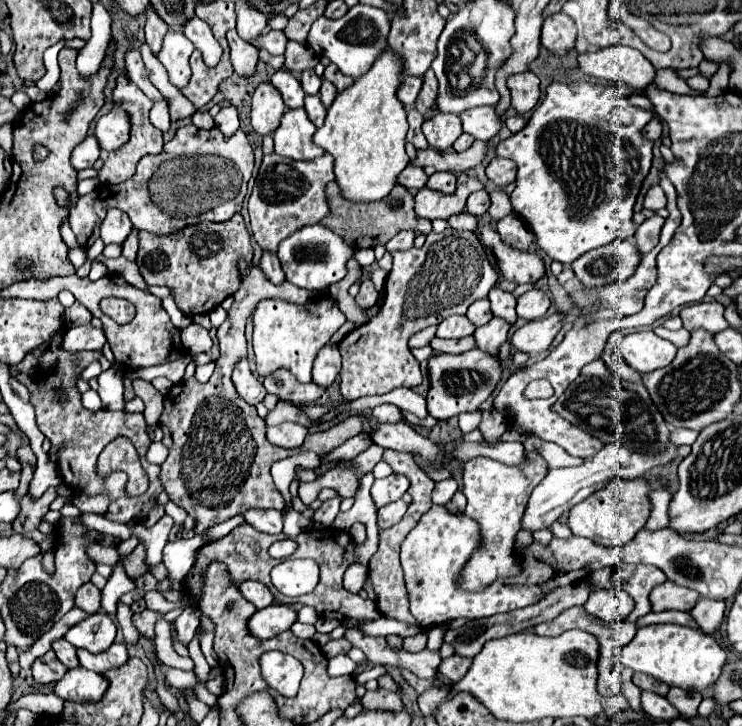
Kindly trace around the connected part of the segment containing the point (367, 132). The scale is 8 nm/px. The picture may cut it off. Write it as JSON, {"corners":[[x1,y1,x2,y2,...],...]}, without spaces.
{"corners":[[389,49,373,63,367,75,361,75,349,89,341,91,335,97,333,105,327,111,325,125,317,129,317,133,313,135,315,145,323,147,335,157,335,181,341,189,341,195,349,201,373,203,385,199,391,193,391,189,397,185,399,173,409,163,409,157,405,153,405,143,407,143,405,135,409,129,407,113,399,103,399,99,395,99,395,87,399,85,399,79,401,79,401,59,393,55,393,51]]}

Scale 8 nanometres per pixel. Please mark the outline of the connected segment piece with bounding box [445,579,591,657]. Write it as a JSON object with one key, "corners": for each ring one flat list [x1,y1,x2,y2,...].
{"corners":[[581,579,579,583,571,583,571,587,561,587,559,591,555,591,553,595,549,595,547,599,531,605,531,607,523,607,519,611,509,611,507,615,493,615,493,617,485,617,485,619,473,619,469,623,465,623,463,627,459,629,447,629,447,635,445,635,445,643,451,643,455,647,455,653,457,655,463,655,463,657,475,657,483,645,489,641,489,639,499,639,499,637,507,637,511,633,519,633,519,631,525,631,525,629,531,629,539,623,545,623,545,621,551,621,555,619,559,613,563,613,565,609,569,607,575,607,575,605,583,605,587,601,591,593,591,587,585,579]]}

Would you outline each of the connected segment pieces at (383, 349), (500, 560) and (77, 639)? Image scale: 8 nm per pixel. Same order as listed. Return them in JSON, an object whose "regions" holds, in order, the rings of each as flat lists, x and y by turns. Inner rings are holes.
{"regions":[[[451,227,443,233,429,233,427,241,421,249,411,247,407,251,393,251,393,269,385,283,385,299,381,307,381,317,373,317,367,327,355,329,339,343,339,351,343,355,343,369,341,377,341,395,345,399,359,399,365,395,383,395,397,387,417,387,423,381,423,373,419,369,419,361,411,355,407,347,407,339,429,327,439,325,449,315,465,315,469,305,495,287,499,273,491,265,489,257,485,255,479,237,473,231,453,231]],[[525,451,525,459,519,465,505,465,487,457,475,457,463,465,463,493,467,497,465,513,481,525,483,547,469,559,467,567,459,575,459,583,469,591,479,591,493,583,499,575,513,575,519,565,513,559,515,535,521,529,521,519,535,485,539,485,549,471,547,461,539,451]],[[95,613,79,621,77,625,67,631,65,639,77,647,77,649,87,649,91,653,101,653,109,649,109,645,115,639,115,623,107,613]]]}

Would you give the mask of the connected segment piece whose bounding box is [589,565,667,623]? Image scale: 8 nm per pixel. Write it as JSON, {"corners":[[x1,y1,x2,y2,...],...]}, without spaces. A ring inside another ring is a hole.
{"corners":[[619,565,619,567,605,567,603,571,595,571,595,575,589,577,589,581,595,587,601,589,623,589,635,602,635,609,625,619,629,623,635,623,639,617,651,611,649,593,655,585,661,585,665,581,665,573,653,565]]}

